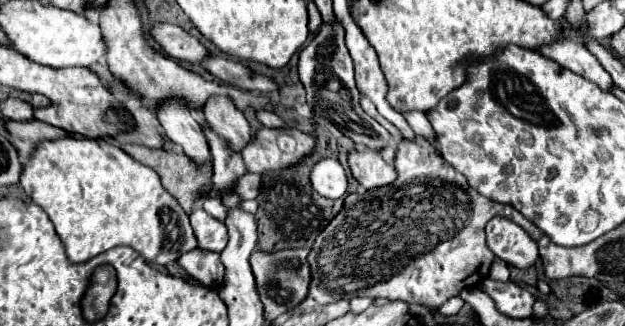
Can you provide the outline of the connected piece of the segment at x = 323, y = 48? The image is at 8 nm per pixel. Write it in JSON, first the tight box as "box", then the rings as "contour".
{"box":[298,21,392,151],"contour":[[[338,21],[332,25],[322,25],[318,35],[302,49],[298,61],[298,73],[300,81],[306,87],[308,105],[312,107],[316,117],[326,119],[354,143],[364,143],[374,151],[380,151],[382,147],[392,143],[390,133],[378,121],[366,115],[360,105],[362,95],[354,83],[354,63],[344,43],[344,29]]]}

